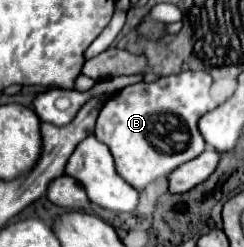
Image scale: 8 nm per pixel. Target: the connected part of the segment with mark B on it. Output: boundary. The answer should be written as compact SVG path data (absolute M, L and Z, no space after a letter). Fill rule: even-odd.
M181 72L149 84L131 84L105 102L97 118L95 138L109 146L115 158L115 168L125 182L143 190L155 178L167 176L177 166L197 158L205 150L197 120L217 106L209 94L211 84L213 78L207 72ZM151 140L159 140L159 144L155 146Z

